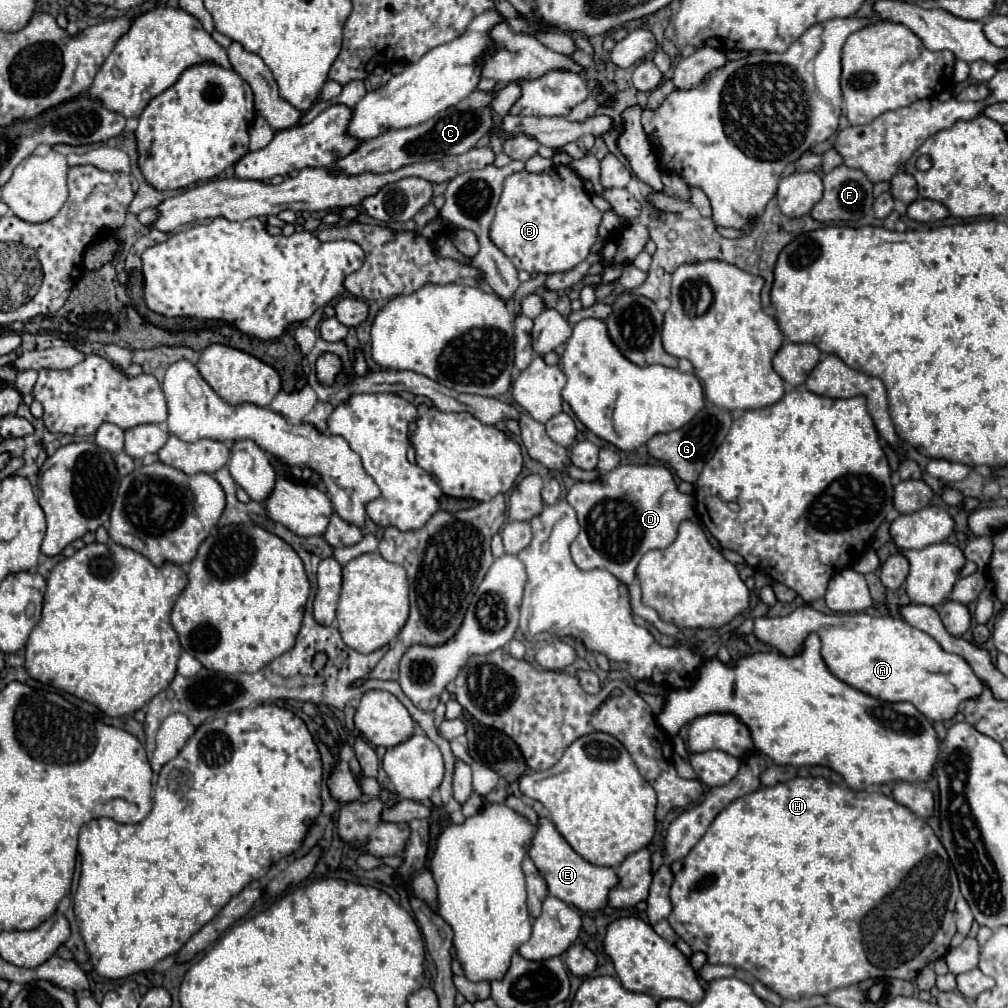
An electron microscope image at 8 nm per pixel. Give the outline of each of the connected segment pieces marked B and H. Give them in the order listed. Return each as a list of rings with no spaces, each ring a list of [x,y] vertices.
[[[557,165],[549,173],[513,173],[505,179],[503,195],[497,205],[497,215],[491,223],[491,241],[511,259],[517,269],[525,269],[533,275],[537,273],[563,273],[577,267],[597,241],[597,229],[601,223],[601,213],[593,207],[581,177],[571,169]]]
[[[795,777],[789,779],[789,785],[777,783],[775,787],[761,787],[729,803],[729,807],[725,807],[717,815],[699,843],[683,859],[683,869],[675,875],[669,897],[673,903],[673,913],[667,921],[693,951],[705,951],[709,963],[713,965],[723,963],[741,967],[743,971],[757,977],[763,985],[779,993],[783,999],[799,1001],[803,997],[827,995],[831,989],[847,987],[869,977],[915,979],[917,971],[947,953],[951,937],[957,933],[955,901],[959,897],[959,881],[939,837],[925,823],[925,819],[917,817],[905,805],[897,803],[891,797],[885,797],[881,791],[867,793],[843,789],[823,777]]]

